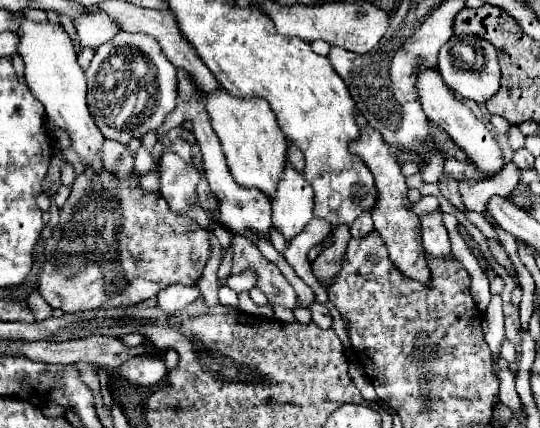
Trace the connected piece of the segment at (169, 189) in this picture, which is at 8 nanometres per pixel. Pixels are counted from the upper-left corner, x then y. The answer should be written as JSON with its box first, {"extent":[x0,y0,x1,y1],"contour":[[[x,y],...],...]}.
{"extent":[159,152,209,228],"contour":[[[165,152],[159,160],[159,170],[161,170],[161,194],[169,202],[169,208],[177,214],[187,214],[205,228],[209,224],[209,218],[201,210],[195,194],[199,182],[197,168],[193,168],[191,162],[181,160],[177,154]]]}

